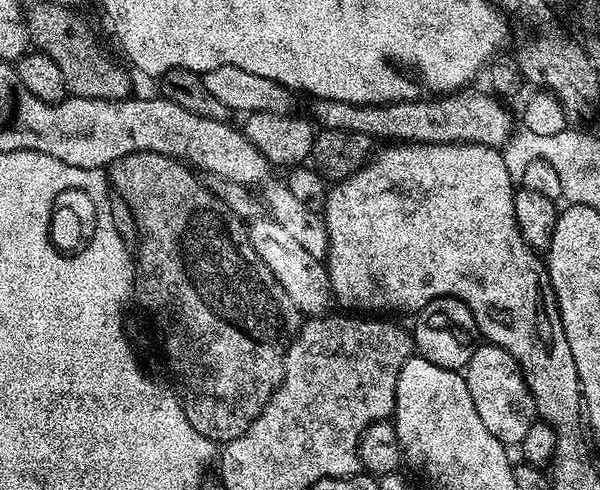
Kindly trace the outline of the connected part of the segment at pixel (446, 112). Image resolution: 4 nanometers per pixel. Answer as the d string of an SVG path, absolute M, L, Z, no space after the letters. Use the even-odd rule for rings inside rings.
M476 88L455 90L452 94L419 98L413 102L383 102L380 106L355 106L349 102L318 98L311 103L311 117L317 127L326 130L362 132L374 140L389 138L387 141L392 144L465 142L503 147L514 133L511 112L503 106L505 103L499 97L493 96L487 89L472 89Z

